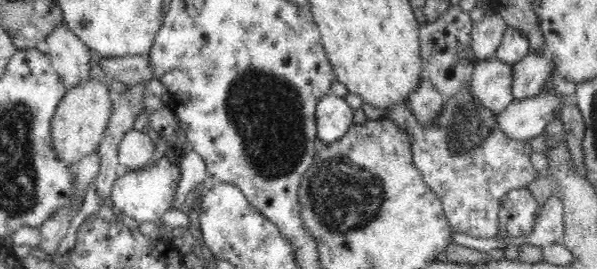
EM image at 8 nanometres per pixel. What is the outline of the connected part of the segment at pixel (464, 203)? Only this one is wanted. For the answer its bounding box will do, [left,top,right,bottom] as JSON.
[385,82,538,237]

